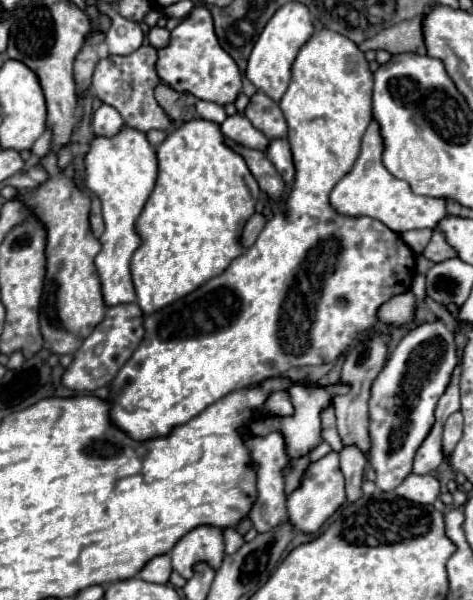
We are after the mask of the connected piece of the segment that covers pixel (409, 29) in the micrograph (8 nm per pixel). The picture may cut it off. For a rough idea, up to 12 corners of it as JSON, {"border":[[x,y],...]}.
{"border":[[422,17],[362,41],[362,51],[424,55]]}

